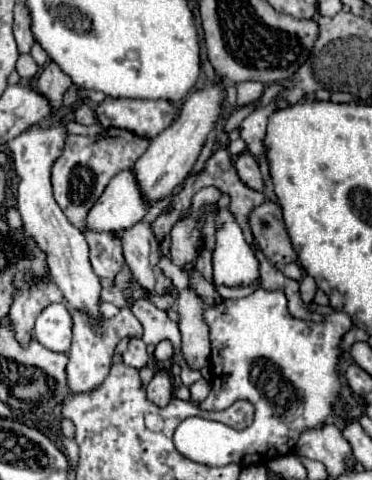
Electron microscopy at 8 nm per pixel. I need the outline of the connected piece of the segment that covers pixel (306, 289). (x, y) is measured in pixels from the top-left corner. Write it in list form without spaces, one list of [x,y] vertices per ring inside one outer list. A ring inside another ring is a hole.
[[[305,276],[305,278],[299,282],[299,286],[301,286],[301,298],[303,298],[307,304],[313,302],[313,296],[315,296],[315,290],[317,290],[315,280],[313,280],[311,276]]]

